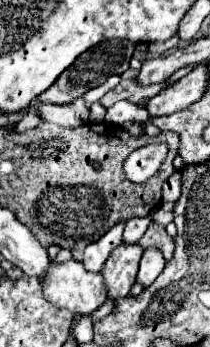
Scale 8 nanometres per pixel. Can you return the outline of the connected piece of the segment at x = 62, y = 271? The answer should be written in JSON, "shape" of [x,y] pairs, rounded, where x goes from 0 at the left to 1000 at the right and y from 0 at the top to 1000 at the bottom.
{"shape":[[[329,746],[310,758],[281,752],[243,752],[243,764],[224,769],[214,793],[186,804],[205,850],[233,873],[252,873],[281,890],[329,890],[338,902],[376,902],[376,908],[424,908],[433,896],[471,890],[500,873],[500,833],[490,833],[490,793],[481,787],[433,787],[405,781],[395,758]]]}

